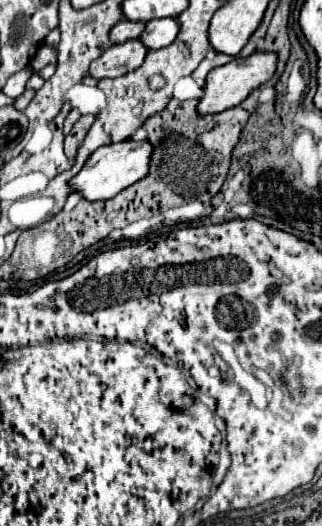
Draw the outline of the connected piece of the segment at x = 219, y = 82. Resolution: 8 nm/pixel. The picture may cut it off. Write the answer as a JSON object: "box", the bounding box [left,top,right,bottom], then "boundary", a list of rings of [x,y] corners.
{"box":[197,51,277,115],"boundary":[[[257,51],[249,57],[235,57],[227,65],[221,65],[209,73],[205,89],[203,89],[205,95],[201,97],[197,111],[201,115],[207,115],[207,113],[221,113],[221,111],[237,107],[243,99],[247,99],[247,95],[253,89],[265,85],[273,77],[275,69],[277,69],[277,53],[271,53],[271,51]]]}

